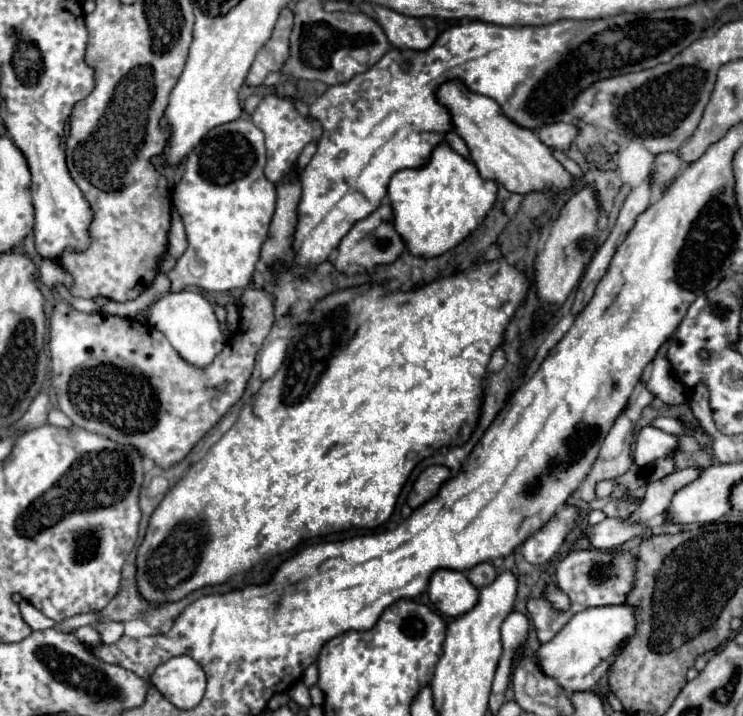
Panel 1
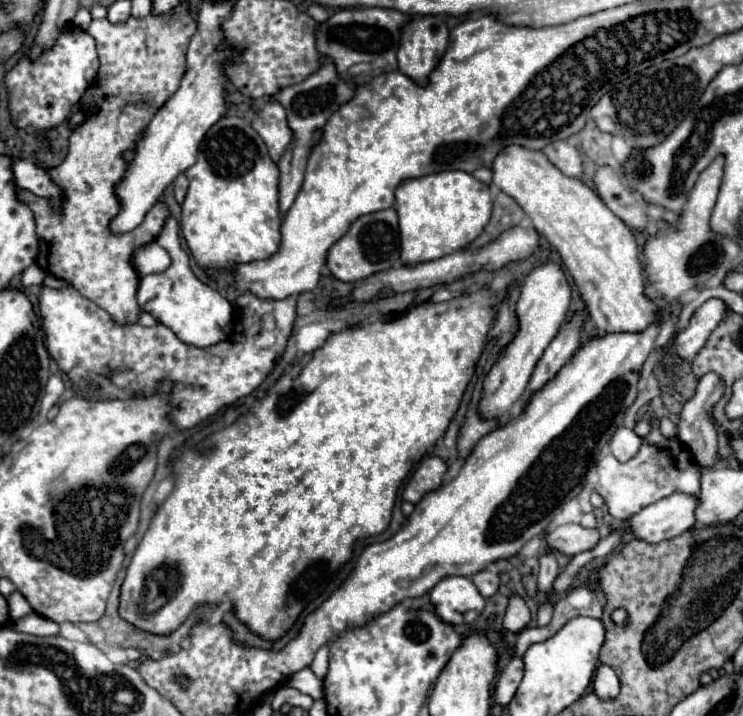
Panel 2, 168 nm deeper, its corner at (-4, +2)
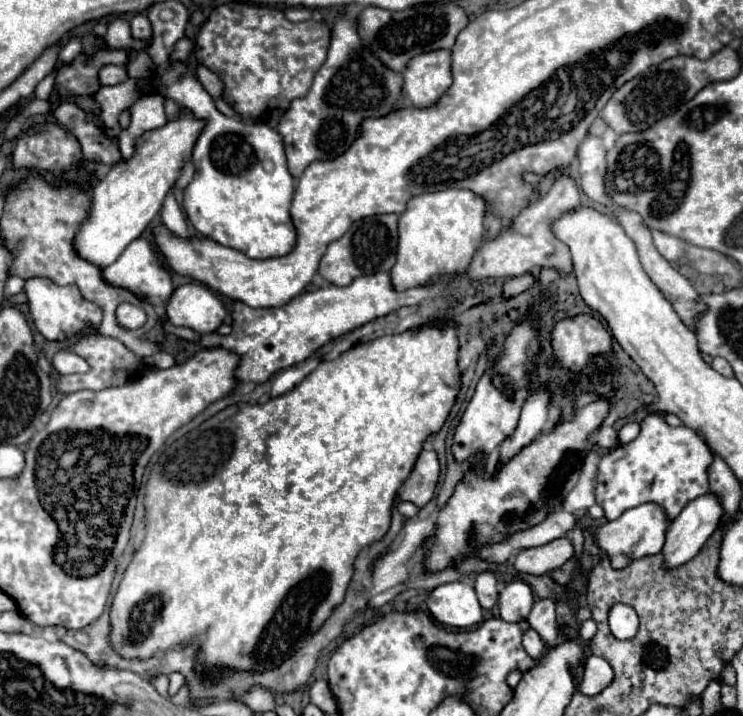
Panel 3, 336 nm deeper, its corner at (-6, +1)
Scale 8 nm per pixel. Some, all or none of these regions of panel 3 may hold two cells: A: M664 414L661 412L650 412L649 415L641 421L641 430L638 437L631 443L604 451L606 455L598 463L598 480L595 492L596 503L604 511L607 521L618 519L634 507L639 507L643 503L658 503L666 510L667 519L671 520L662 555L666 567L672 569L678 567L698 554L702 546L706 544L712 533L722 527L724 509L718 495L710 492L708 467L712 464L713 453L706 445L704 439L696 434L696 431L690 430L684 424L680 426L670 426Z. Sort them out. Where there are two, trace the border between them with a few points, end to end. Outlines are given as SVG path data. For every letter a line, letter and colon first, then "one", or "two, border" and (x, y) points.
A: two, border (709, 492), (694, 498), (671, 520)

